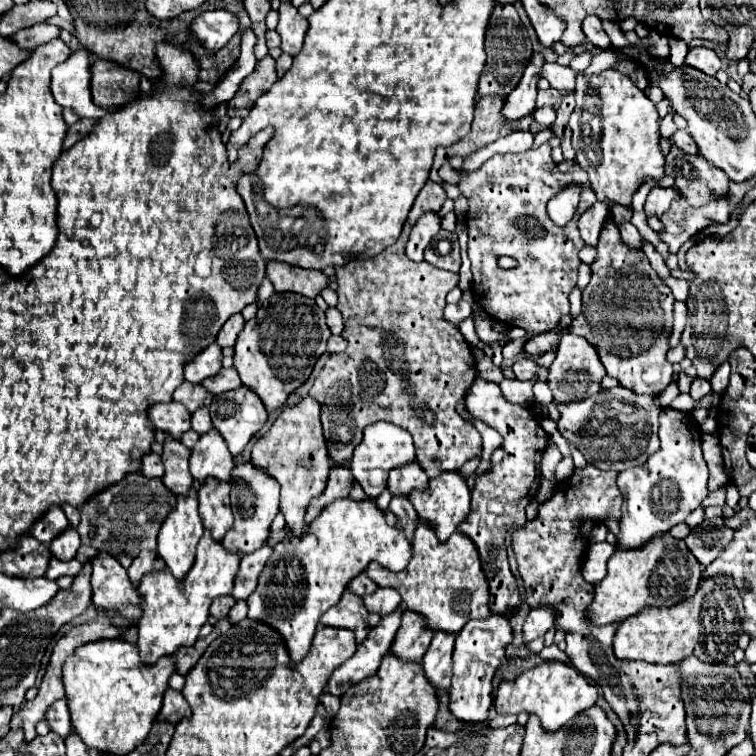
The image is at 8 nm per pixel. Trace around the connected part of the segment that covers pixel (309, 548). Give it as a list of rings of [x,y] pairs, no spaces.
[[[351,498],[337,500],[309,524],[309,530],[299,540],[287,538],[273,548],[265,570],[259,574],[255,592],[247,598],[247,618],[265,622],[277,630],[291,660],[299,664],[311,648],[319,618],[341,600],[343,590],[357,574],[371,562],[377,562],[391,572],[399,572],[407,566],[409,558],[411,546],[403,532],[389,526],[383,512],[375,508],[369,498],[363,502]]]

